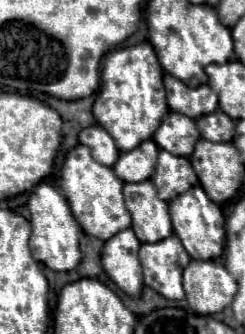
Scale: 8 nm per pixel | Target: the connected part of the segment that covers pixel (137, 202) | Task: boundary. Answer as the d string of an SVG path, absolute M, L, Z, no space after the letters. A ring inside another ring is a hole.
M150 179L124 183L124 201L132 215L132 231L142 243L156 243L172 235L168 203L158 197Z

